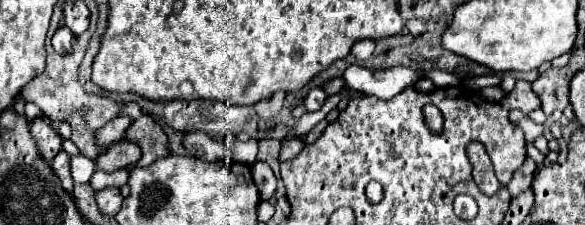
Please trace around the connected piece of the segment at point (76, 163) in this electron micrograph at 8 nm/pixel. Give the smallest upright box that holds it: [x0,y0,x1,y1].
[72,156,96,184]

